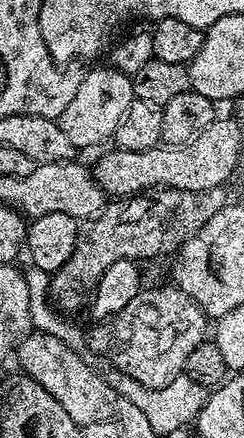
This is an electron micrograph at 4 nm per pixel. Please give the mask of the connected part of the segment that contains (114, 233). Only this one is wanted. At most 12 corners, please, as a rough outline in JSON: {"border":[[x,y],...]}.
{"border":[[221,186],[112,201],[50,275],[68,316],[116,260],[170,255],[228,205]]}

